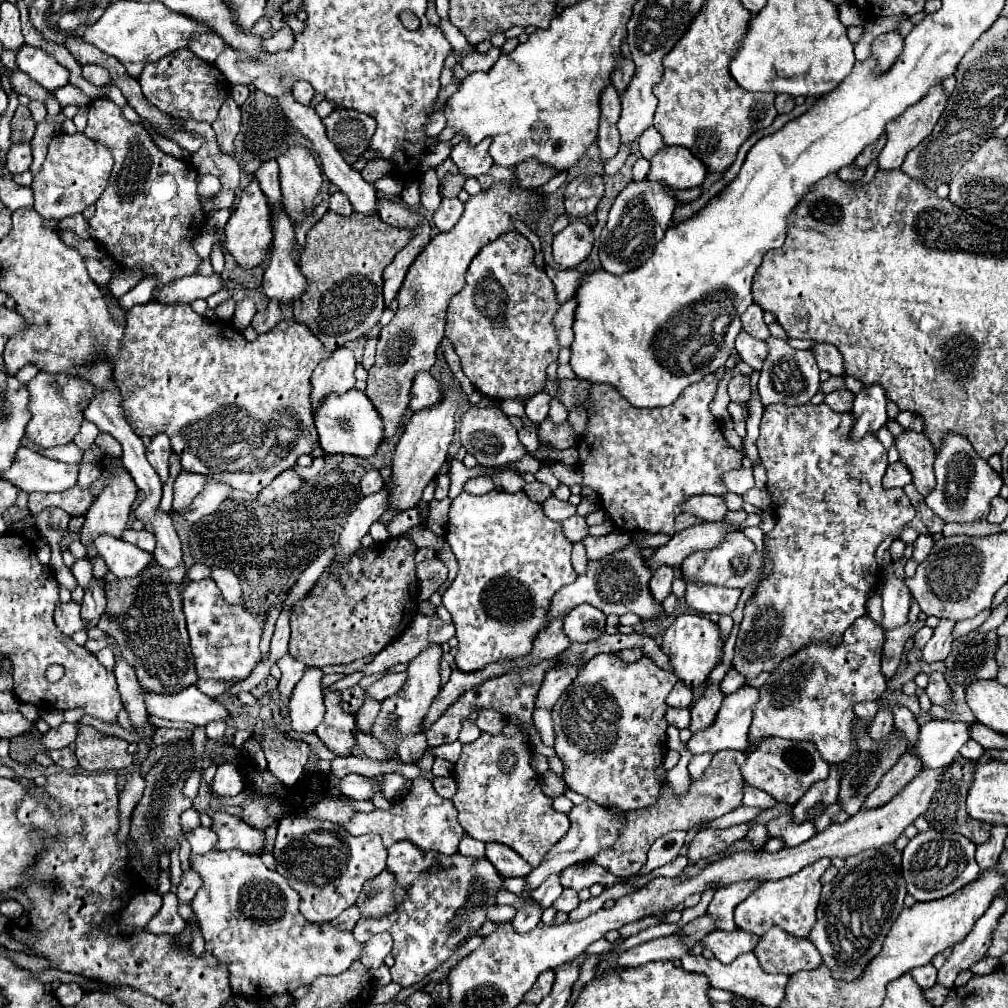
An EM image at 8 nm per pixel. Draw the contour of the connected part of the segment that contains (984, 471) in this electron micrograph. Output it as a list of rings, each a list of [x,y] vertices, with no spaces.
[[[946,434],[942,448],[936,452],[936,462],[934,462],[934,472],[936,472],[936,488],[932,494],[926,496],[928,508],[940,516],[944,522],[974,522],[974,520],[984,520],[990,512],[990,500],[998,496],[1002,488],[1002,478],[992,466],[978,458],[976,450],[970,446],[962,434]]]

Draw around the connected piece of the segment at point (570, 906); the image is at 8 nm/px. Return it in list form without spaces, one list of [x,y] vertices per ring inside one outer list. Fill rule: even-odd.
[[[566,888],[566,890],[560,894],[560,898],[552,904],[552,908],[554,908],[556,912],[566,912],[566,914],[568,914],[568,912],[572,912],[578,904],[580,904],[580,900],[578,900],[578,892]]]

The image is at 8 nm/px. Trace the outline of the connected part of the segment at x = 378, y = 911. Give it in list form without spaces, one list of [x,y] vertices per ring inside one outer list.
[[[384,870],[376,878],[368,880],[366,886],[362,886],[362,894],[356,900],[356,906],[362,916],[380,918],[390,914],[390,910],[394,910],[402,898],[406,898],[406,888],[398,888],[394,874]]]

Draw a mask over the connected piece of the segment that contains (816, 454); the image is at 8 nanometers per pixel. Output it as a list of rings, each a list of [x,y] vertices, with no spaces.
[[[774,404],[764,408],[760,438],[756,442],[760,460],[766,468],[766,488],[772,496],[776,526],[764,534],[764,546],[772,562],[768,578],[760,580],[756,592],[746,602],[744,620],[736,638],[734,668],[748,680],[760,672],[772,672],[782,658],[794,654],[812,640],[828,638],[832,644],[842,640],[842,634],[852,622],[866,614],[868,592],[878,584],[874,552],[886,536],[898,538],[914,518],[914,506],[902,488],[884,488],[882,478],[888,468],[886,448],[874,434],[854,442],[850,430],[854,426],[852,412],[834,412],[828,404],[786,406]]]

